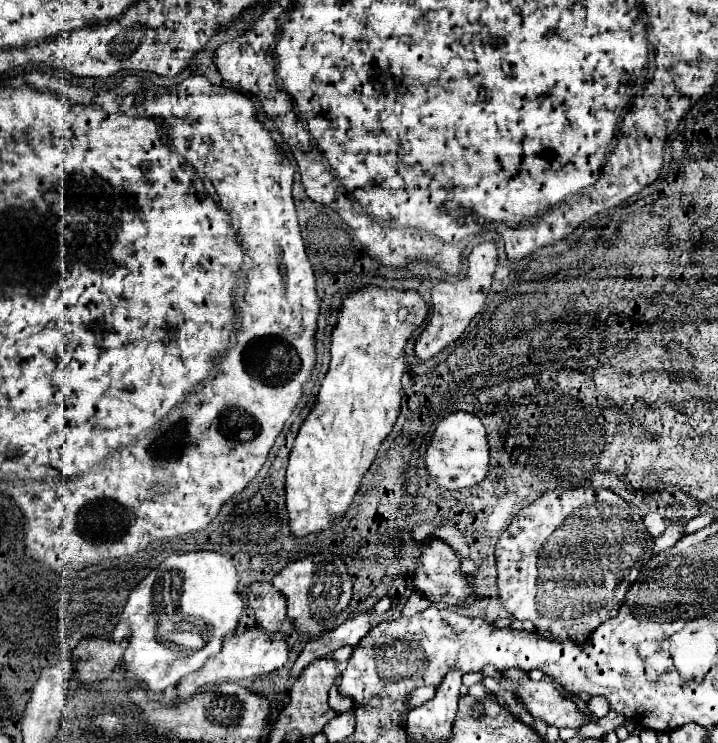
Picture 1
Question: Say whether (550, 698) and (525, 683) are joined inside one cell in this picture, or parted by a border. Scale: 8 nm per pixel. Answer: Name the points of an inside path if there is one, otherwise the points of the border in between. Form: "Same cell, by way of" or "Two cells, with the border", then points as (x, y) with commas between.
Same cell, by way of (541, 687)

